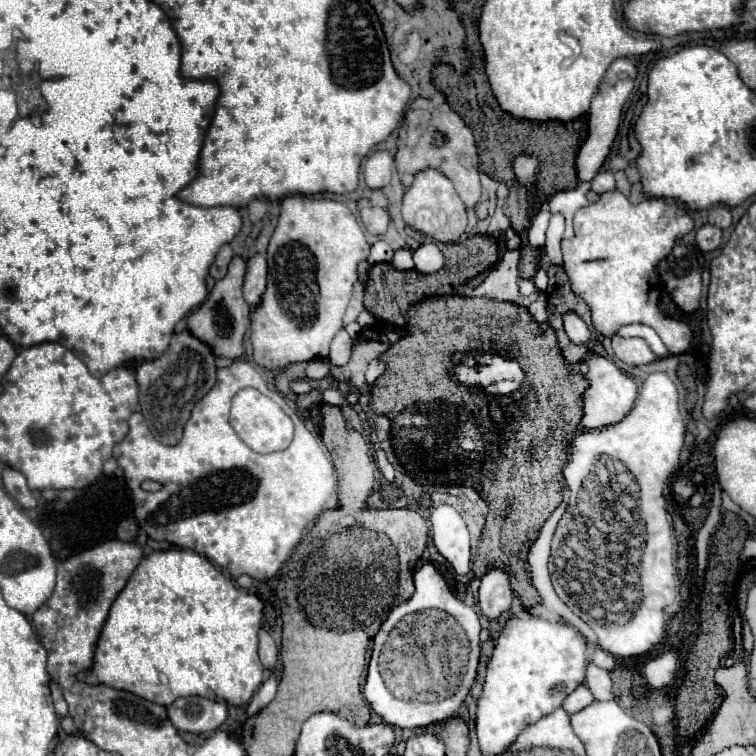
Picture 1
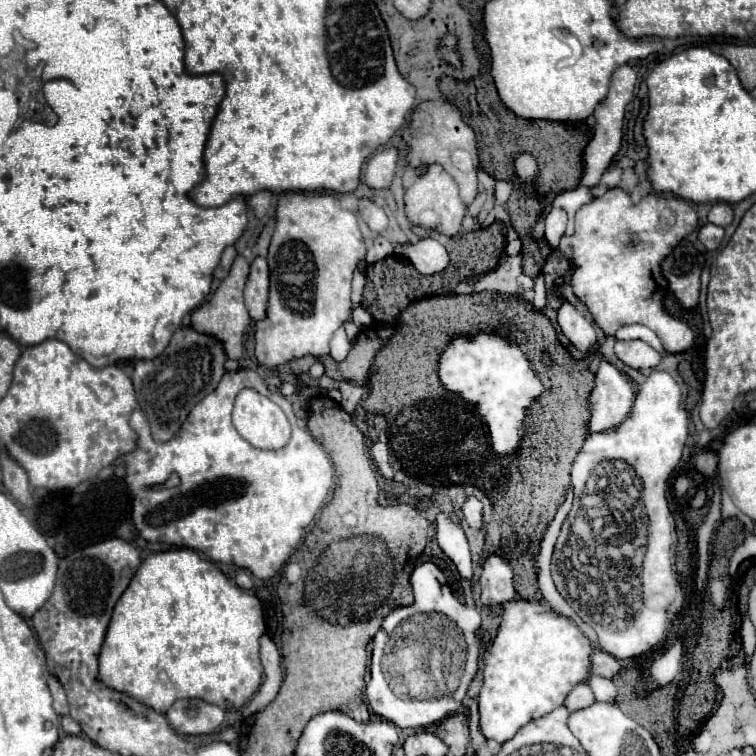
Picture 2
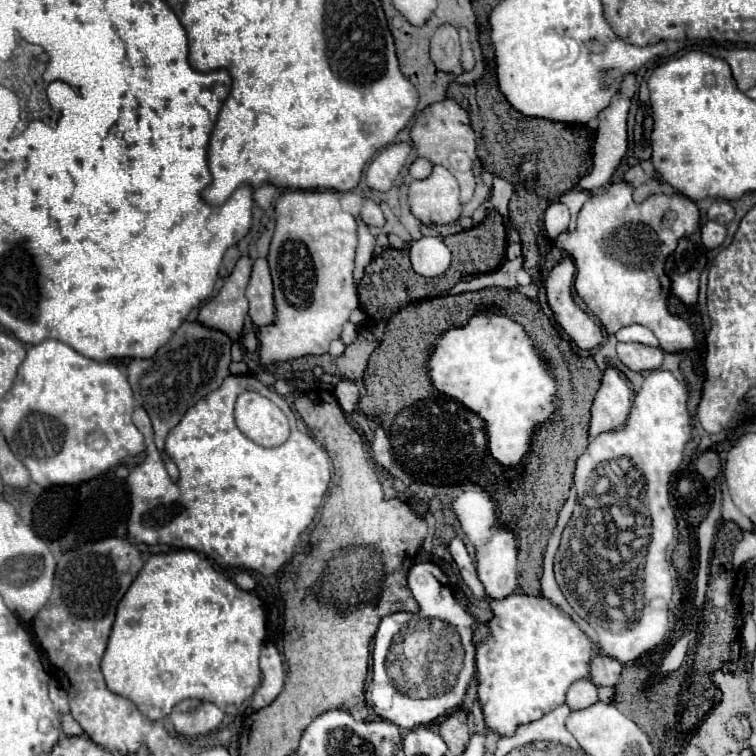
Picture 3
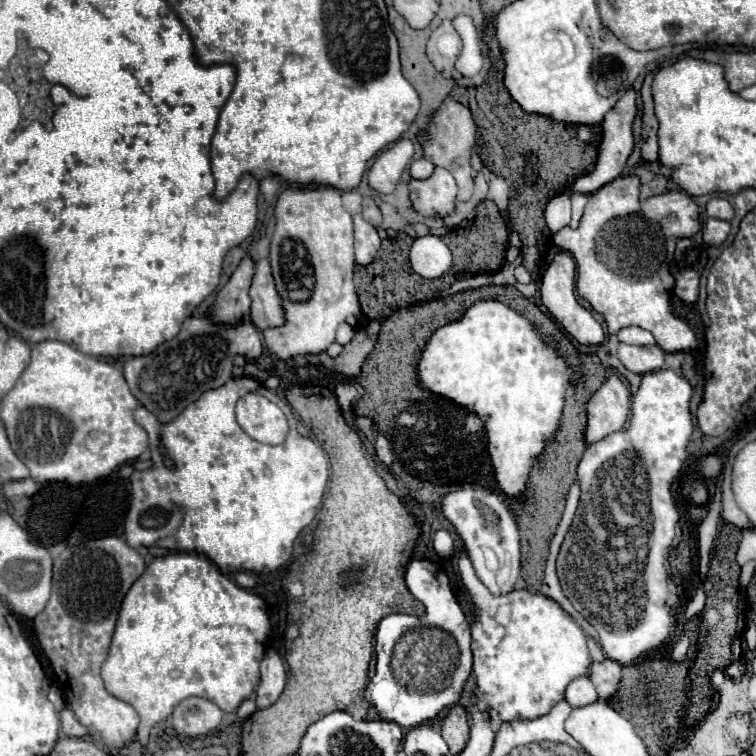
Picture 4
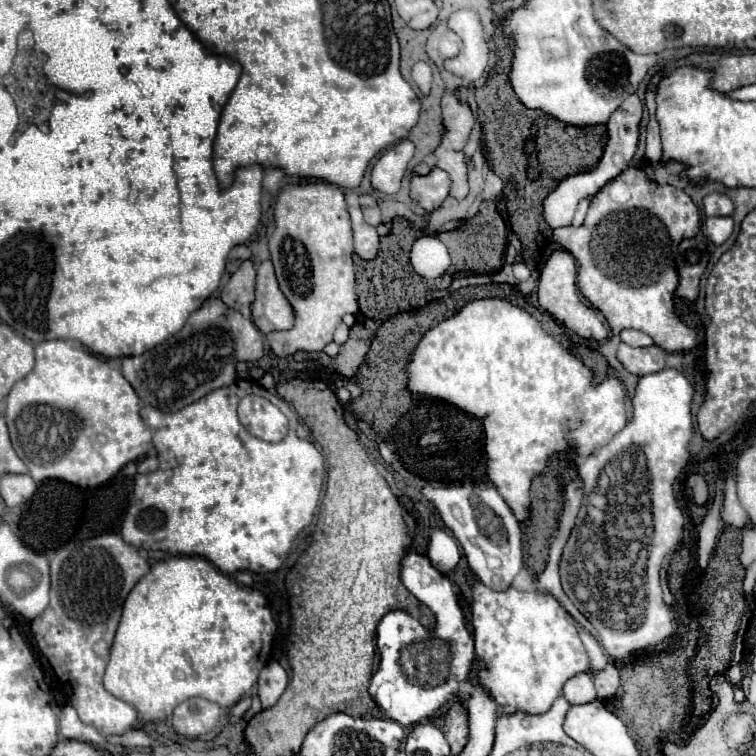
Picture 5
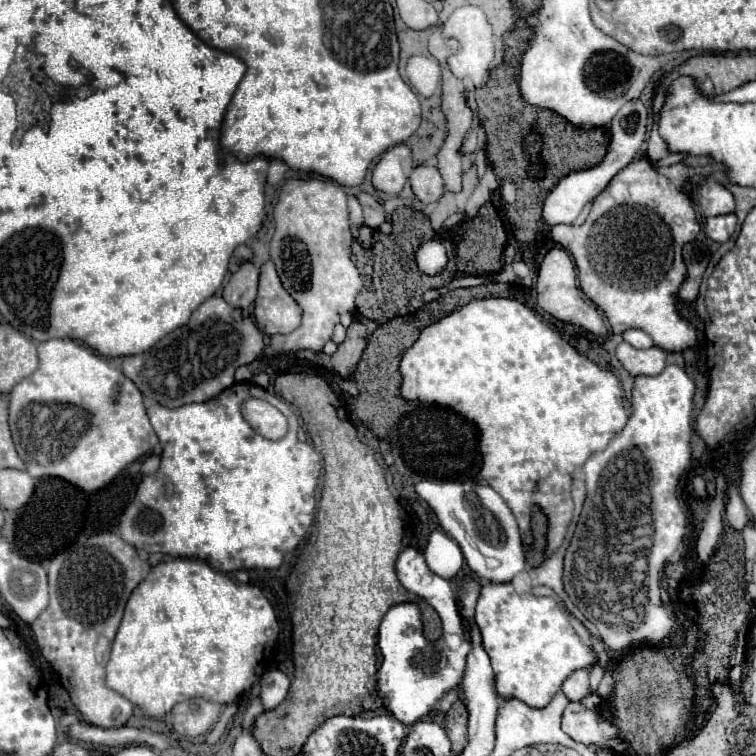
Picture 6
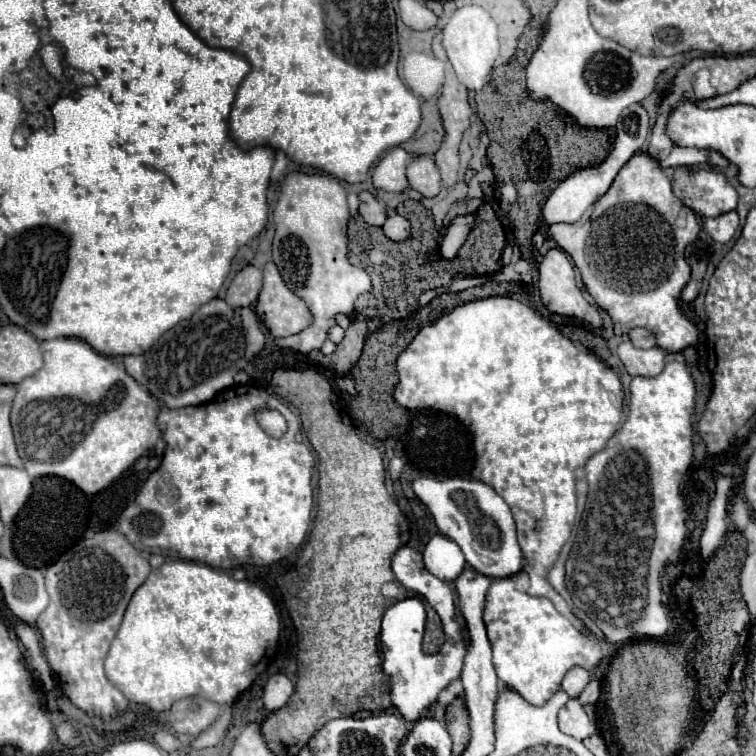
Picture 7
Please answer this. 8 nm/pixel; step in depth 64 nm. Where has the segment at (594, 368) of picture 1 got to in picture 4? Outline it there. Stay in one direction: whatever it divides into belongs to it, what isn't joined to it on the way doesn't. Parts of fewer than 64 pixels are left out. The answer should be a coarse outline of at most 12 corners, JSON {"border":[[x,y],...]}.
{"border":[[610,374],[588,402],[586,442],[628,420],[630,390]]}

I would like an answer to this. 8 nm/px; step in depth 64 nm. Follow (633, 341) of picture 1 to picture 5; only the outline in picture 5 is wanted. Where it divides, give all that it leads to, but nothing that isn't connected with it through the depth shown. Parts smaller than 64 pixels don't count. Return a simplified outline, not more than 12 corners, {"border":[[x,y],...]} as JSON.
{"border":[[620,344],[618,360],[636,376],[660,372],[666,352],[656,344]]}

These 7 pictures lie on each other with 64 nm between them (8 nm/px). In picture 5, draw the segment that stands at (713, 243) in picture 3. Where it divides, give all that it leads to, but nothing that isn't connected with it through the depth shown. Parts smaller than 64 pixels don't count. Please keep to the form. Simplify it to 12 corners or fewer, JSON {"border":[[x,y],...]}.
{"border":[[730,216],[706,218],[704,234],[714,244],[724,244],[732,234]]}

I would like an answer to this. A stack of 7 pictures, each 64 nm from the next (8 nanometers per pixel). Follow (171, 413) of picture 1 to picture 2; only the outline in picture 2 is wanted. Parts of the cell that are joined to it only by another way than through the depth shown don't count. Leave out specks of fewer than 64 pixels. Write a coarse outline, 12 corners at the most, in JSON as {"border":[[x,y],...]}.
{"border":[[188,326],[134,364],[156,442],[218,386],[224,346]]}

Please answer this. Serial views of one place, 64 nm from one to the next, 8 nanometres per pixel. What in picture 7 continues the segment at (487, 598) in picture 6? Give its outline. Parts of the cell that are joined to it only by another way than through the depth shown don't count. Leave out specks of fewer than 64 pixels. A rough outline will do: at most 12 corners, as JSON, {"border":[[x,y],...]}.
{"border":[[492,580],[484,626],[500,686],[532,706],[602,650],[548,598]]}

